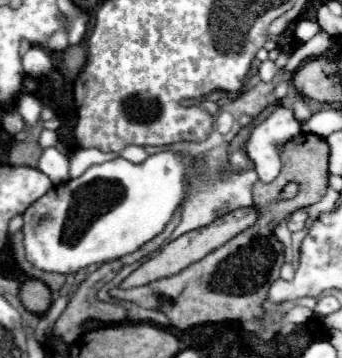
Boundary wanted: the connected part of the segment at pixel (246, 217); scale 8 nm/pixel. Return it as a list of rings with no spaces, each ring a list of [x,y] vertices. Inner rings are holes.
[[[241,207],[241,209],[235,209],[223,217],[217,217],[213,223],[201,227],[201,229],[195,229],[195,231],[189,231],[181,237],[177,237],[175,241],[167,243],[163,247],[163,251],[159,251],[159,255],[147,259],[139,269],[135,269],[119,287],[121,289],[131,289],[131,287],[139,287],[139,285],[147,285],[151,281],[157,281],[157,279],[163,279],[163,277],[171,277],[171,275],[177,275],[181,273],[183,269],[187,269],[191,263],[203,259],[205,255],[209,255],[211,251],[215,251],[217,247],[221,247],[223,243],[227,243],[229,239],[233,239],[235,235],[239,235],[241,231],[245,231],[247,227],[251,227],[257,219],[257,211],[253,207]]]

